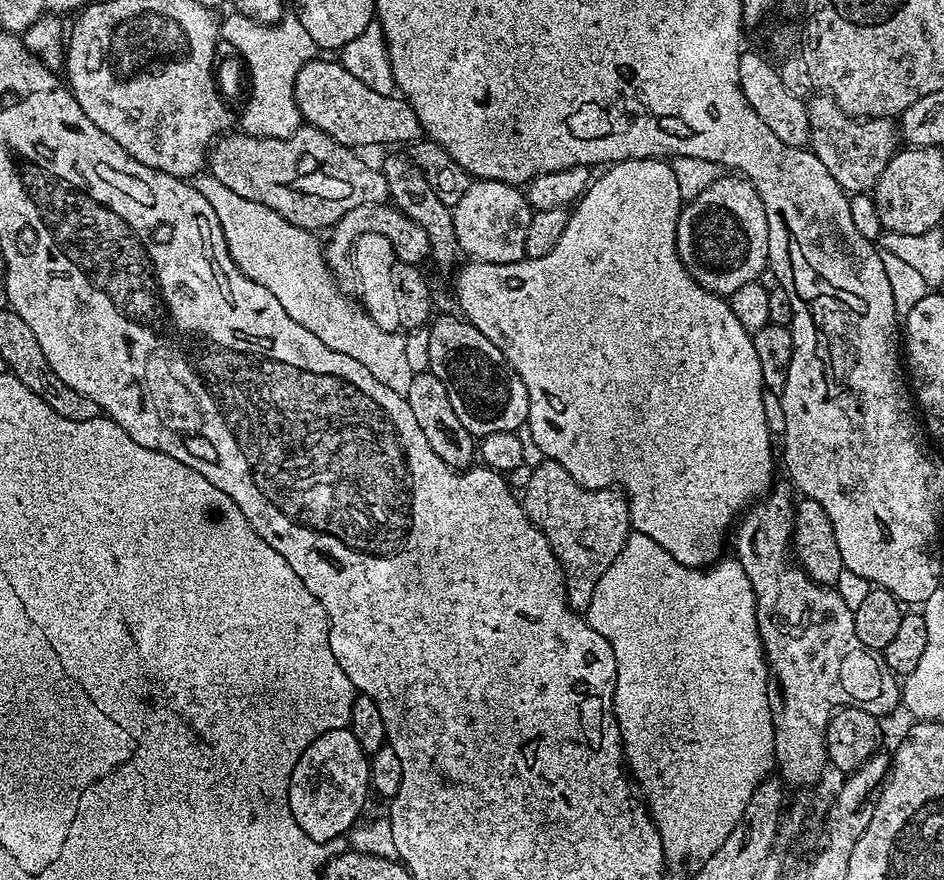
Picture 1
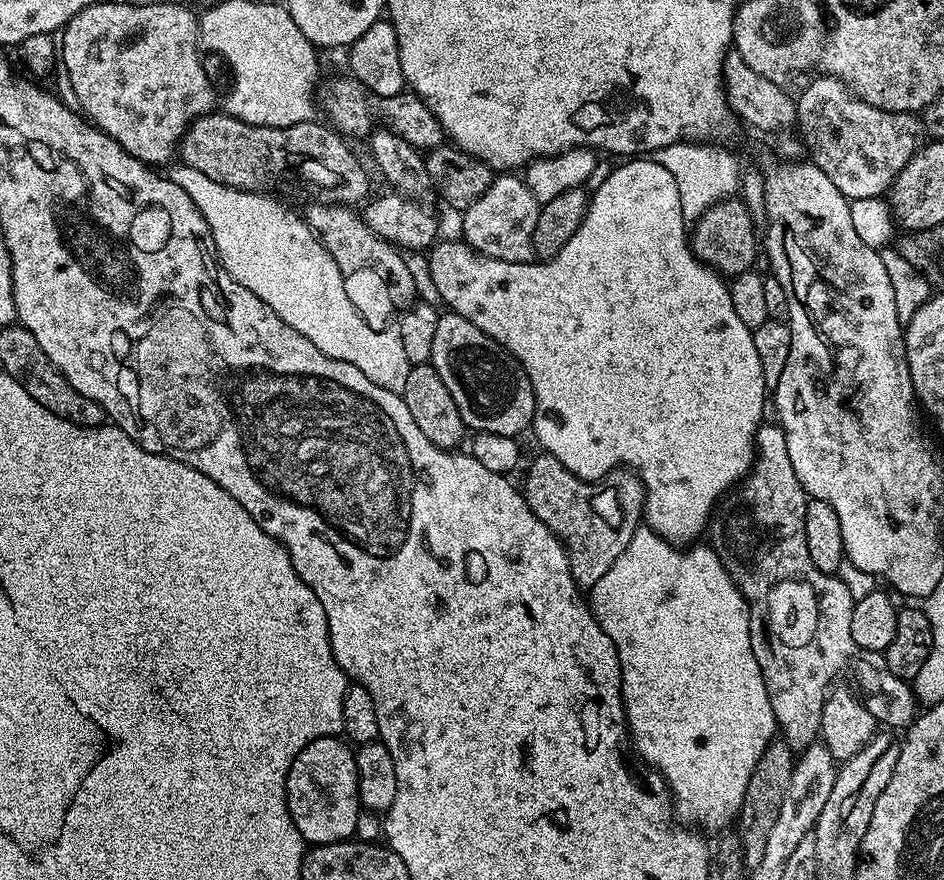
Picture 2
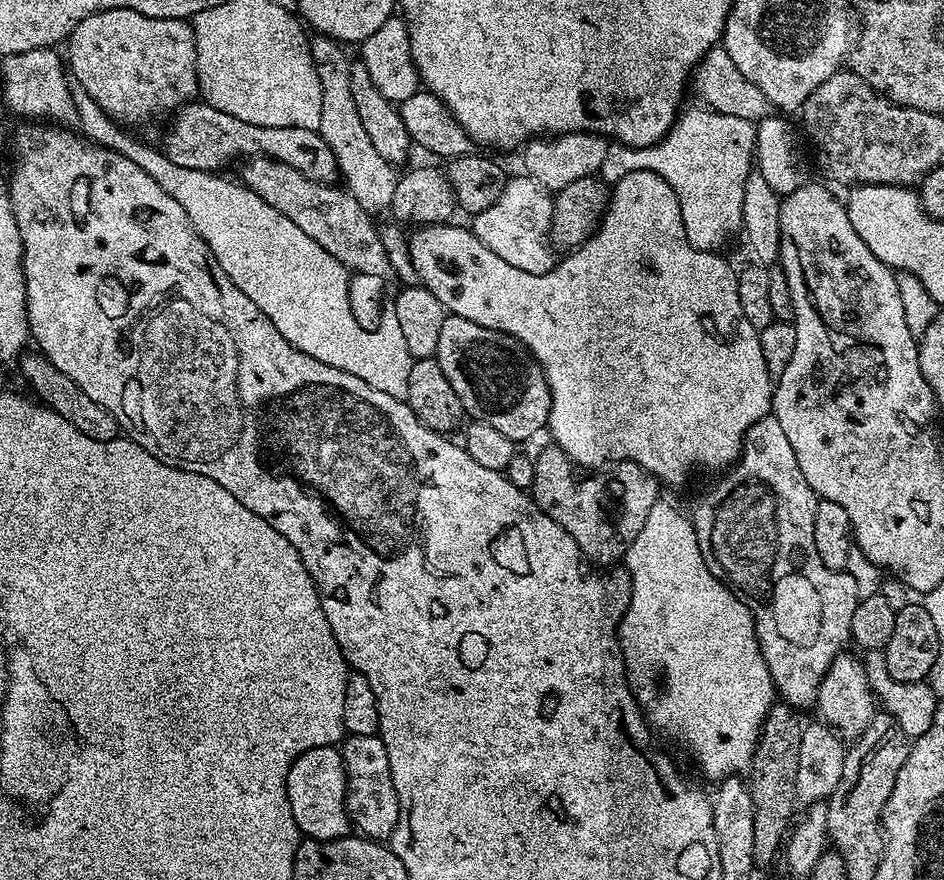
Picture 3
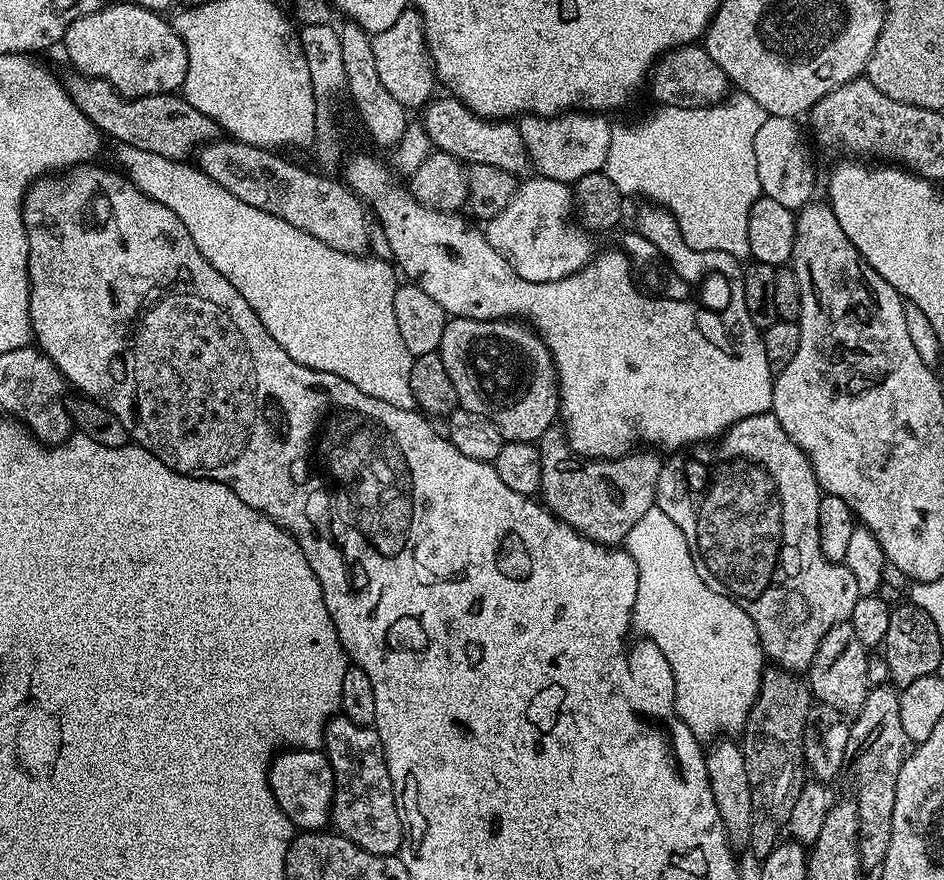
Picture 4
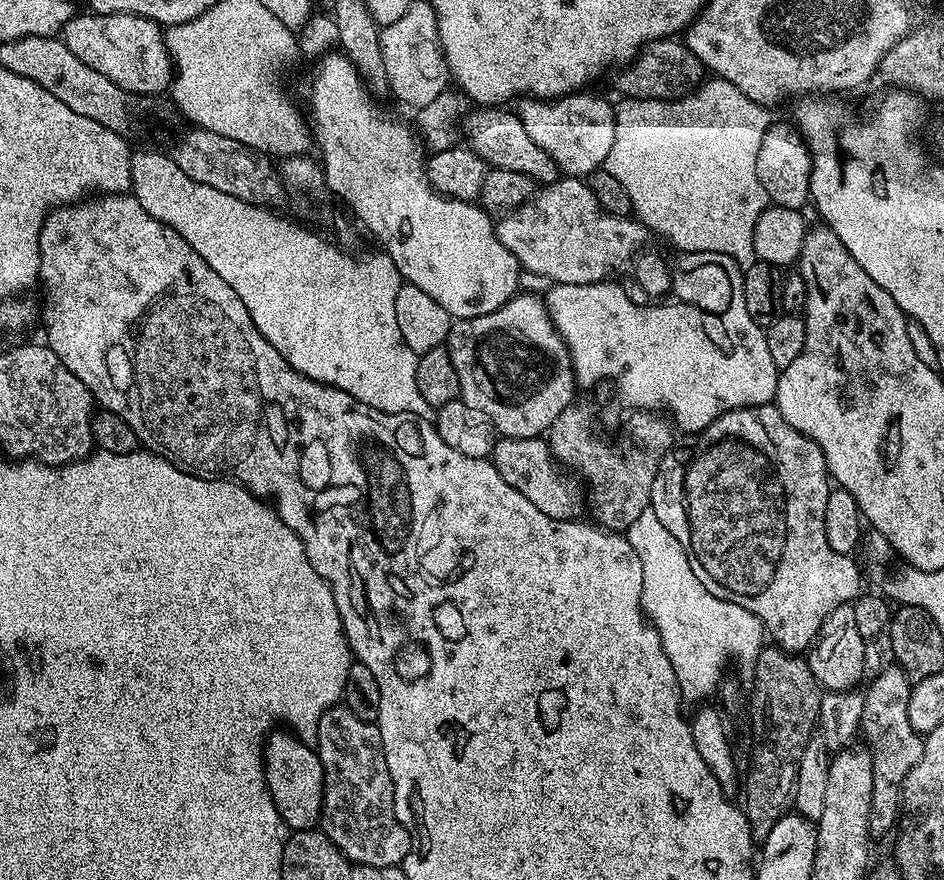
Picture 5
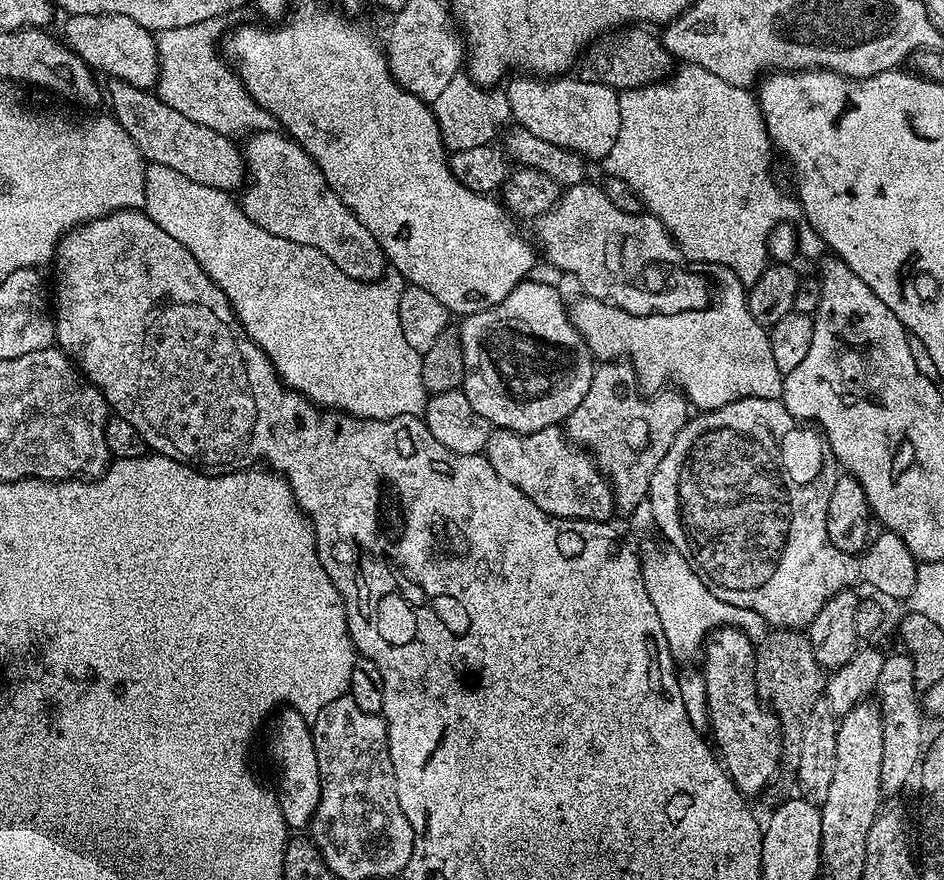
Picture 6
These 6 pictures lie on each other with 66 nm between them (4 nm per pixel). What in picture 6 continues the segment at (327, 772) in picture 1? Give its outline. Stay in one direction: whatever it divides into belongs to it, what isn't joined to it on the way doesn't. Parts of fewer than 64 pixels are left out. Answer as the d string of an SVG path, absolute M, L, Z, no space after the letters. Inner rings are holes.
M281 706L271 713L270 719L266 724L266 732L268 728L268 752L272 755L272 760L276 763L276 784L274 783L274 791L276 793L276 801L278 806L282 810L282 818L288 823L289 829L296 830L296 828L307 829L312 823L312 816L318 810L318 798L320 797L320 775L318 774L318 754L314 754L314 742L312 741L312 729L309 721L305 716L300 713L299 708L290 708L287 706Z

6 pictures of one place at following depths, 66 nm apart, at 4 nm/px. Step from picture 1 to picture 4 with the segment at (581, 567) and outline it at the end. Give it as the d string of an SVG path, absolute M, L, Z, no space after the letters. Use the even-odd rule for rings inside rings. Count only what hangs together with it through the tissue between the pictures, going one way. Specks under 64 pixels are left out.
M559 427L547 428L538 441L540 449L540 490L539 499L557 520L566 522L574 531L593 540L595 544L620 546L627 541L630 530L638 523L638 518L646 510L654 507L658 500L660 487L660 469L662 460L652 450L633 450L627 456L618 456L615 460L598 460L579 456L568 445L568 438Z

